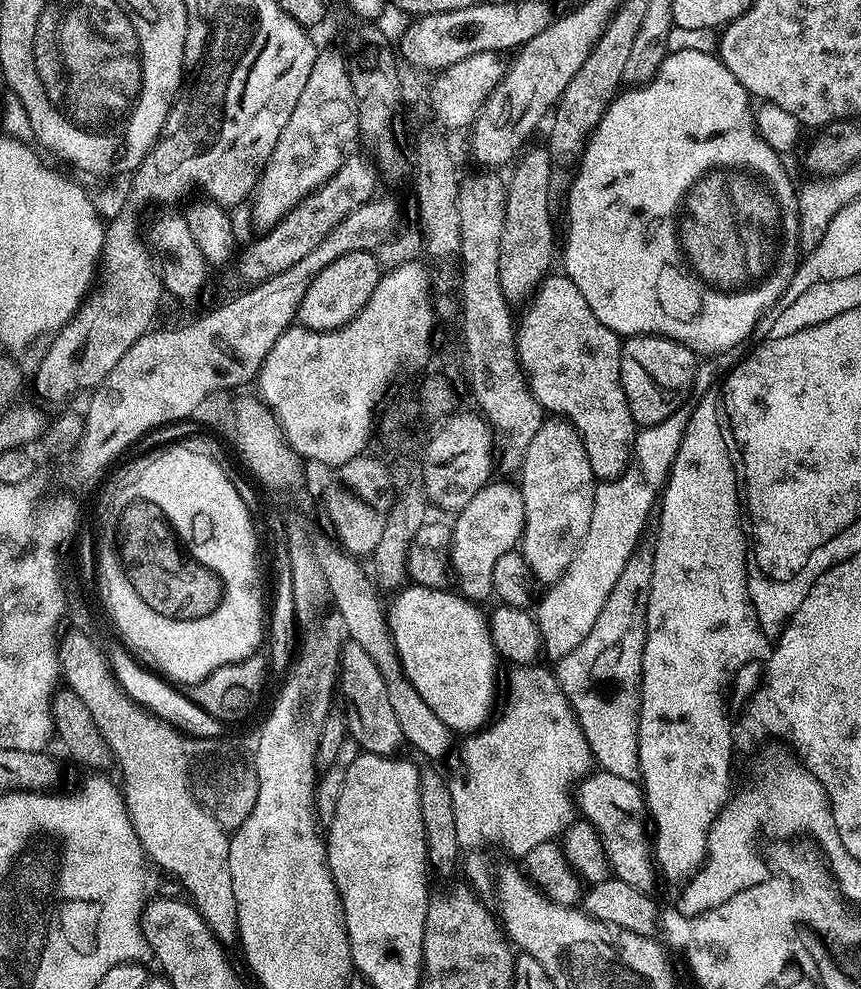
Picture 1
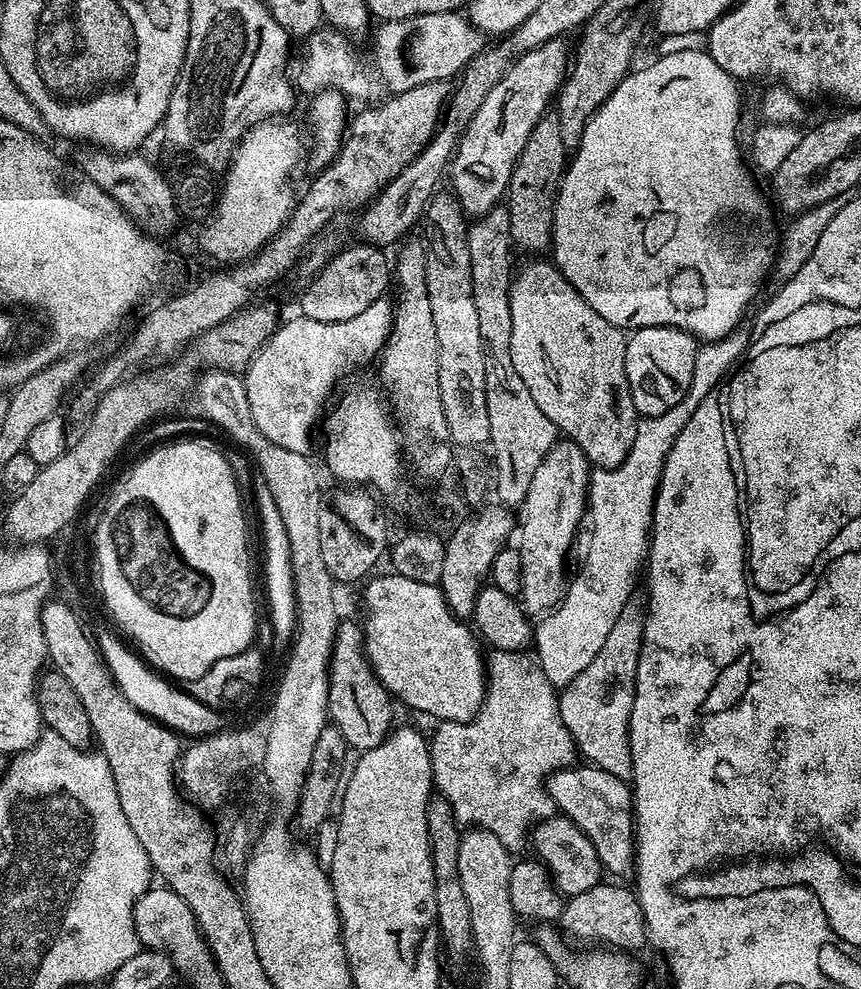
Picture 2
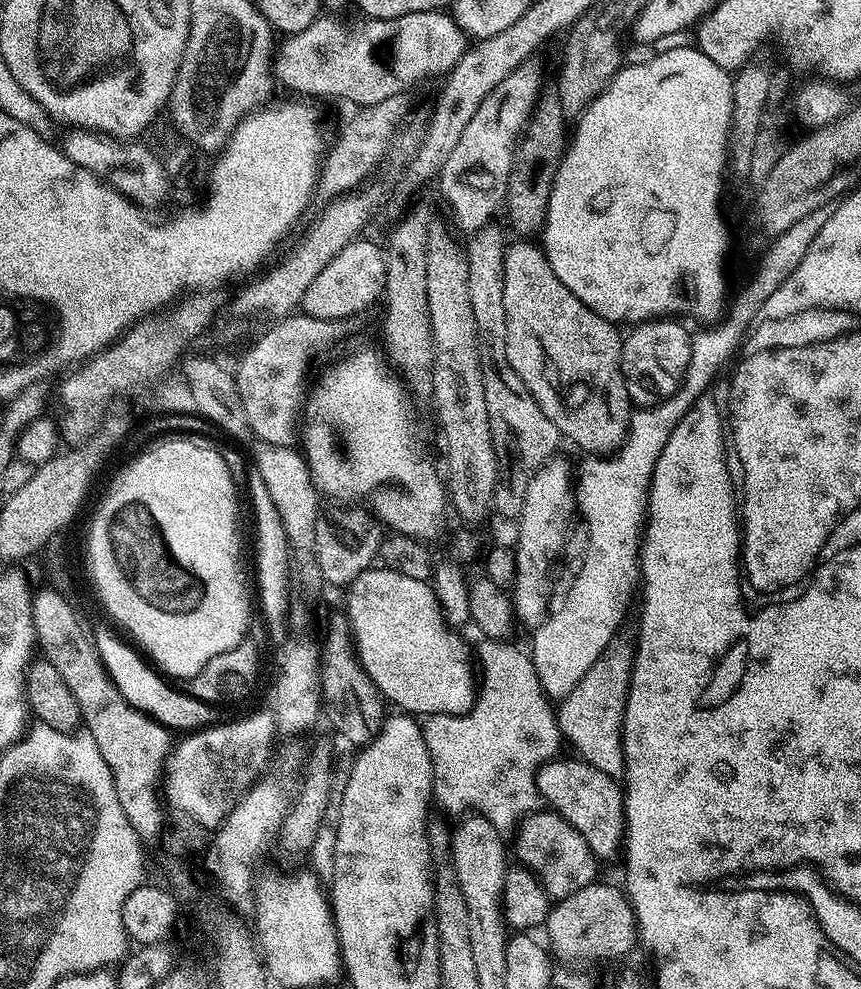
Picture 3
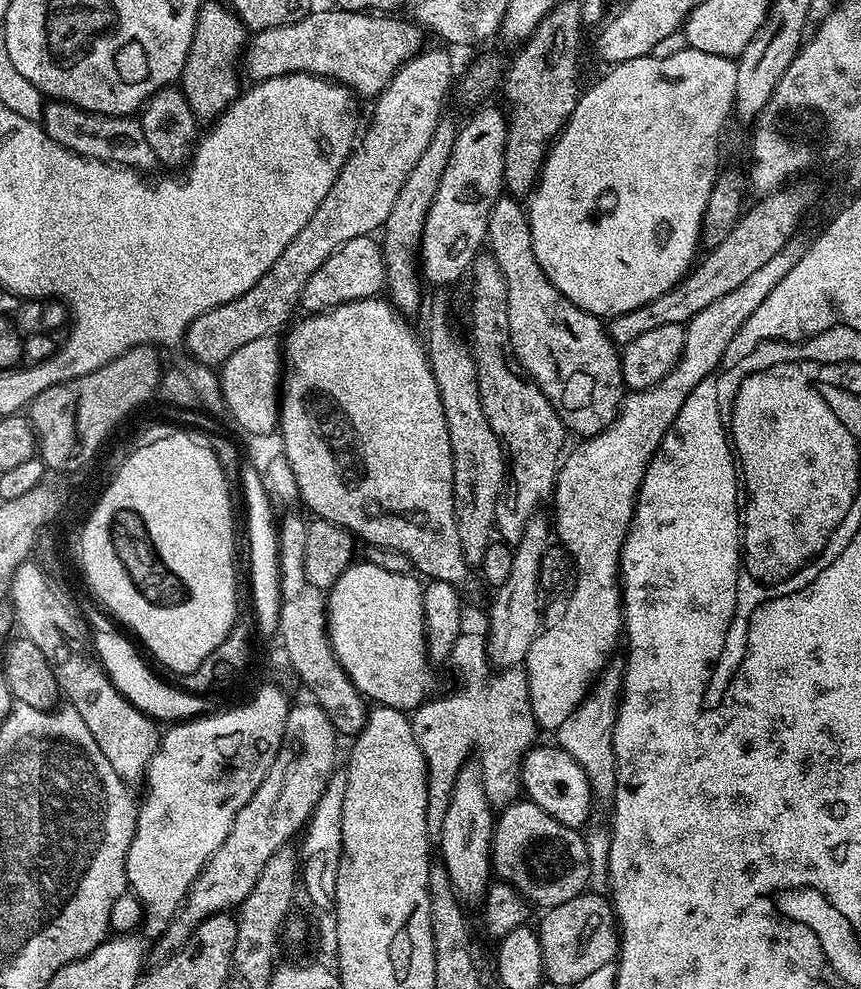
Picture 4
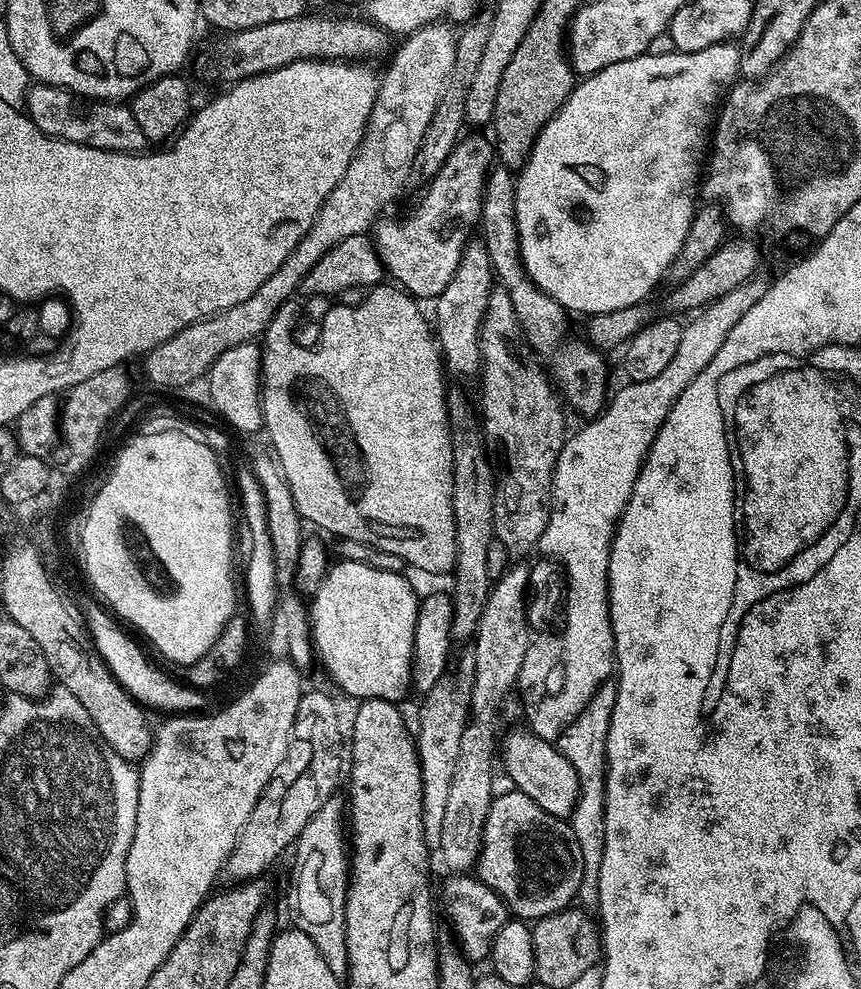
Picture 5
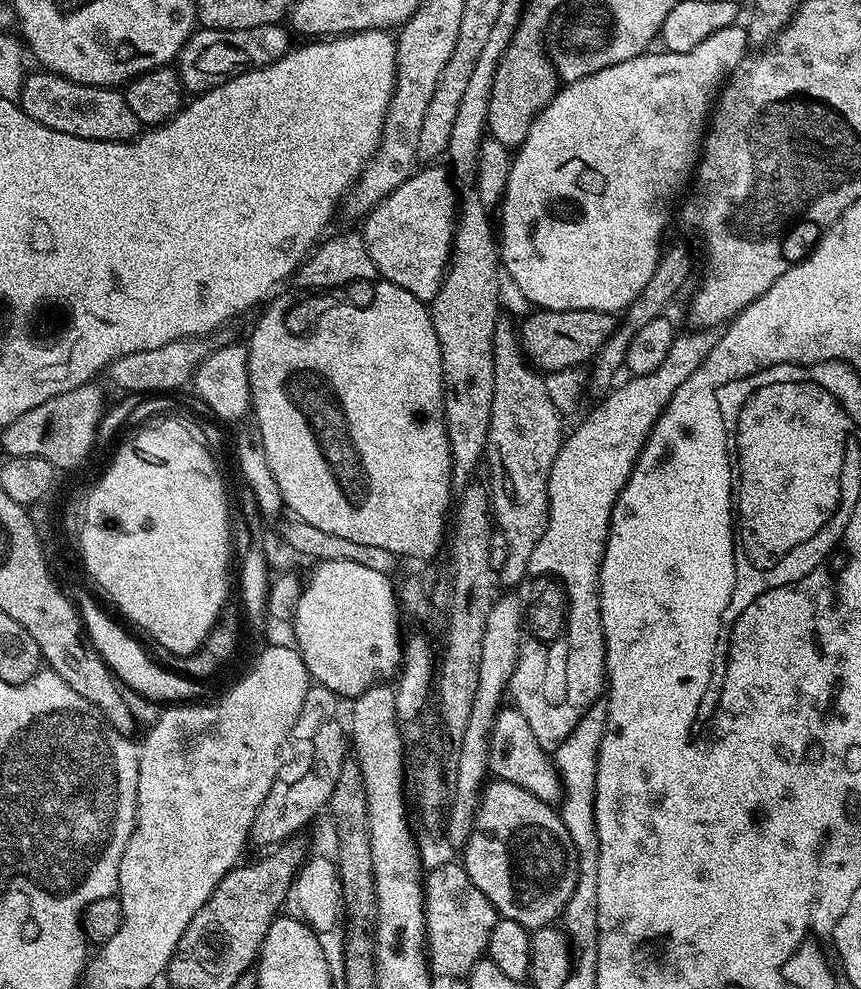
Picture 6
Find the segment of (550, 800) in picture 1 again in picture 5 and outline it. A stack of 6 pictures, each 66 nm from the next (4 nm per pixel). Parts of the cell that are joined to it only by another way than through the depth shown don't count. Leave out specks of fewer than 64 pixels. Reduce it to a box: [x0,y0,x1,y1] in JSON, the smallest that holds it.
[414,654,474,850]

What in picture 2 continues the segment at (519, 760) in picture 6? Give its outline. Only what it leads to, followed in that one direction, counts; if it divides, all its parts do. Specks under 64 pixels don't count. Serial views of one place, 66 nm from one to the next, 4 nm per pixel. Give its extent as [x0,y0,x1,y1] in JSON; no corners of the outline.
[548,766,636,877]

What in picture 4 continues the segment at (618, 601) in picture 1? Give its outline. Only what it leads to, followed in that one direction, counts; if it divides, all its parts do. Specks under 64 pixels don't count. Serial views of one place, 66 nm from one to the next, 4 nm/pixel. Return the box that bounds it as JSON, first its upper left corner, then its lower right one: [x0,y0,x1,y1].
[554,662,624,798]

